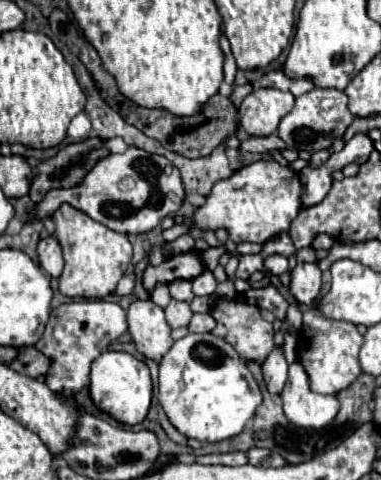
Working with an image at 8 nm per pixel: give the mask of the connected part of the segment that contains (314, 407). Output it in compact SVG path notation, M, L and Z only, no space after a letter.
M296 360L290 364L288 380L282 390L286 418L302 428L324 428L338 414L338 400L332 394L316 394L310 390L310 382L304 366Z

